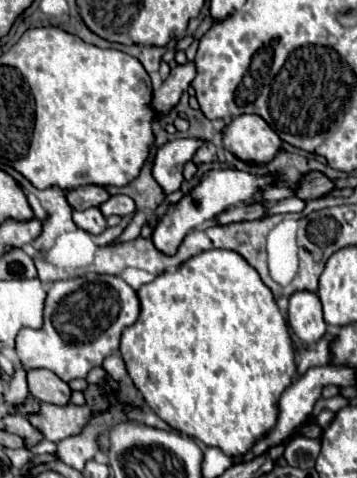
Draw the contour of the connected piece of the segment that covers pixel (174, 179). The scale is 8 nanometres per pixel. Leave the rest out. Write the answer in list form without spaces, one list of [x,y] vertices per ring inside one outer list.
[[[187,137],[187,139],[175,139],[165,143],[157,149],[155,165],[153,165],[153,177],[161,185],[163,193],[169,195],[177,191],[183,183],[183,165],[191,161],[195,151],[203,145],[203,139]]]

